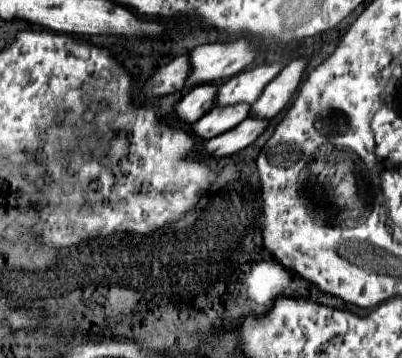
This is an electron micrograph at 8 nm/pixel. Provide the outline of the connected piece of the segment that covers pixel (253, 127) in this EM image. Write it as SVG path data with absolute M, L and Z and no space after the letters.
M247 116L247 120L243 120L235 128L207 140L205 142L205 152L213 154L213 156L235 154L235 152L247 148L249 144L253 144L257 140L257 136L261 136L267 126L269 126L269 120Z

